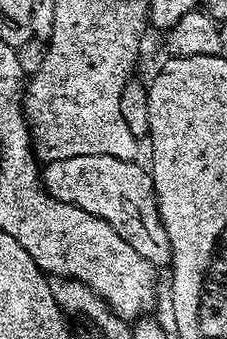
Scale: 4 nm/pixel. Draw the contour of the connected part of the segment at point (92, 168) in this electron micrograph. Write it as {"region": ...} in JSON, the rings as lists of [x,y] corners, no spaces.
{"region":[[[71,155],[71,159],[44,166],[43,184],[55,199],[103,219],[154,267],[168,266],[173,260],[171,239],[159,215],[153,175],[146,166],[144,169],[137,164],[136,160],[124,161],[111,155]]]}

